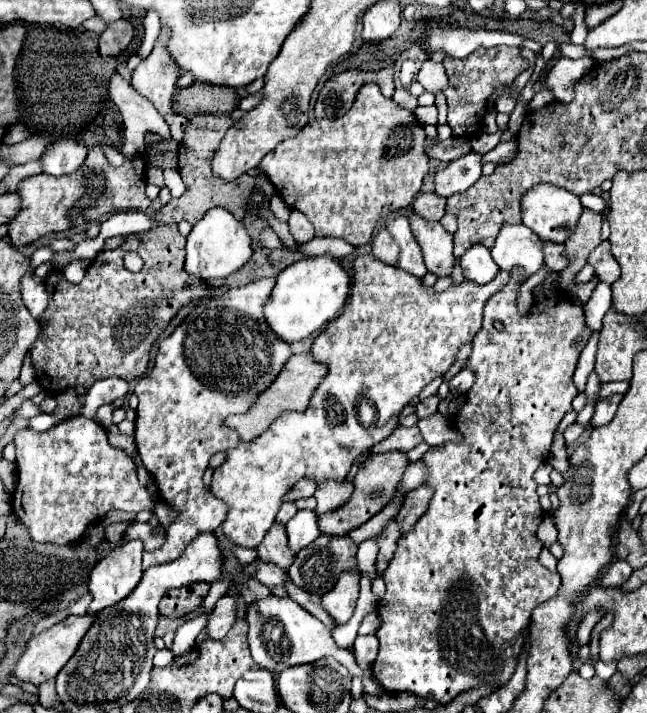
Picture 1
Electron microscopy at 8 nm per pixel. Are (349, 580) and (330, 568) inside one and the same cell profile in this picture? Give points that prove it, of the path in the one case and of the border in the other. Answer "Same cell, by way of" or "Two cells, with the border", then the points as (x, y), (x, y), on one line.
Two cells, with the border (321, 598), (333, 589), (341, 572), (357, 568)

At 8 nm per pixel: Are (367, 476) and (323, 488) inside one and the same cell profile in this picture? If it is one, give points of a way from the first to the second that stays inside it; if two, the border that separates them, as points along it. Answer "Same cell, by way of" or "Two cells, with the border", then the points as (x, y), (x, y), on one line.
Two cells, with the border (318, 516), (323, 514), (331, 514), (332, 511), (337, 511), (339, 510), (339, 508), (342, 508), (351, 499), (352, 493), (354, 492), (353, 483)

